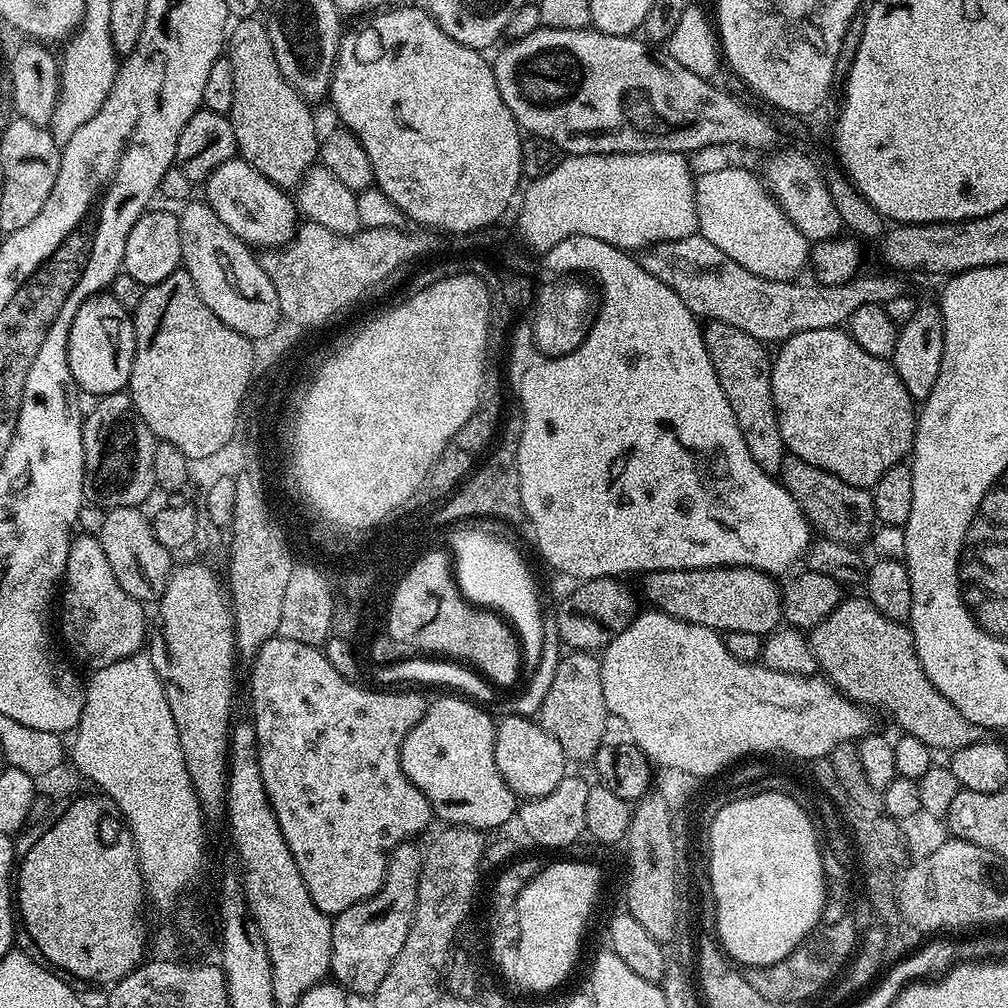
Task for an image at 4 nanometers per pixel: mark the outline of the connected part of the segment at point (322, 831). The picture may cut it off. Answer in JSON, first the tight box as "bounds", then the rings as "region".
{"bounds":[250,634,434,918],"region":[[[279,634],[270,637],[251,661],[252,713],[250,713],[250,719],[256,725],[256,755],[260,758],[262,782],[270,798],[270,806],[278,818],[282,838],[286,838],[286,846],[290,846],[290,854],[294,854],[294,862],[302,874],[302,882],[306,882],[306,890],[310,892],[310,898],[314,900],[314,906],[318,906],[318,910],[327,912],[329,917],[334,918],[342,910],[370,898],[380,889],[388,869],[388,856],[393,848],[416,838],[412,836],[418,835],[431,820],[434,820],[434,813],[431,802],[425,798],[422,790],[418,790],[418,786],[414,786],[414,782],[406,778],[400,761],[402,742],[406,734],[410,734],[410,730],[418,726],[418,722],[428,711],[429,701],[423,700],[416,692],[410,692],[416,690],[377,690],[372,686],[361,686],[343,677],[332,665],[329,653],[324,653],[324,650],[323,647],[314,644],[294,642],[294,638],[286,638]]]}

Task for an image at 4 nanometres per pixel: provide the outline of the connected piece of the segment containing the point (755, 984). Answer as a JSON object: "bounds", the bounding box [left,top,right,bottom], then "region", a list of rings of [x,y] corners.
{"bounds":[743,914,858,1005],"region":[[[847,914],[830,924],[821,923],[815,931],[805,936],[795,950],[778,962],[745,967],[743,973],[746,982],[773,1005],[796,1004],[799,1000],[818,995],[820,991],[823,993],[845,971],[858,947],[858,924],[851,918]]]}

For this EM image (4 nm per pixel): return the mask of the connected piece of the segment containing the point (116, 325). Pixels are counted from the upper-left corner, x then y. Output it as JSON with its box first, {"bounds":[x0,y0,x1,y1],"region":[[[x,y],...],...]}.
{"bounds":[68,294,136,398],"region":[[[97,294],[82,302],[68,335],[70,374],[74,374],[74,382],[81,392],[99,398],[125,391],[135,353],[136,328],[132,316],[114,302],[111,294]]]}

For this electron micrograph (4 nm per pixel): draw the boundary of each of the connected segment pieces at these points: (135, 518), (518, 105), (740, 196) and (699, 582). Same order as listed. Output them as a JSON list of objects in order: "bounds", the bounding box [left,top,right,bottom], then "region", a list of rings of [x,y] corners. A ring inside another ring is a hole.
[{"bounds":[99,508,174,601],"region":[[[109,508],[105,511],[102,530],[99,538],[102,550],[106,550],[106,559],[110,562],[110,570],[114,570],[114,578],[118,578],[118,586],[126,590],[138,601],[159,601],[166,590],[168,580],[172,577],[174,563],[173,553],[158,538],[154,538],[152,521],[143,516],[140,508]]]},{"bounds":[491,26,778,156],"region":[[[541,26],[530,34],[522,38],[505,43],[505,48],[497,54],[496,60],[491,61],[492,73],[498,82],[498,94],[502,94],[502,102],[514,114],[516,123],[520,125],[525,133],[533,136],[541,136],[550,142],[554,142],[561,150],[561,153],[574,156],[585,156],[586,154],[606,154],[607,152],[682,152],[691,154],[698,149],[715,144],[740,143],[742,147],[755,150],[770,147],[778,137],[777,125],[771,124],[760,112],[755,112],[752,108],[747,108],[740,100],[735,100],[728,92],[723,92],[720,88],[712,85],[711,79],[690,74],[686,66],[678,66],[674,58],[667,54],[655,56],[649,45],[643,39],[631,36],[615,36],[605,32],[597,32],[595,28],[589,26],[582,30],[558,30],[557,28],[546,28]]]},{"bounds":[695,168,810,281],"region":[[[728,168],[712,174],[695,177],[696,209],[698,210],[698,232],[706,238],[706,242],[714,242],[726,258],[734,258],[738,266],[750,270],[750,274],[758,274],[767,280],[795,281],[800,271],[805,271],[810,260],[810,242],[790,222],[783,210],[768,191],[765,181],[753,169]]]},{"bounds":[643,568,781,638],"region":[[[695,568],[694,570],[658,570],[643,573],[644,596],[651,607],[658,612],[665,612],[682,622],[690,622],[694,626],[713,628],[721,634],[742,630],[746,634],[758,634],[762,638],[781,627],[780,615],[781,585],[775,584],[773,577],[762,570],[753,568]]]}]

